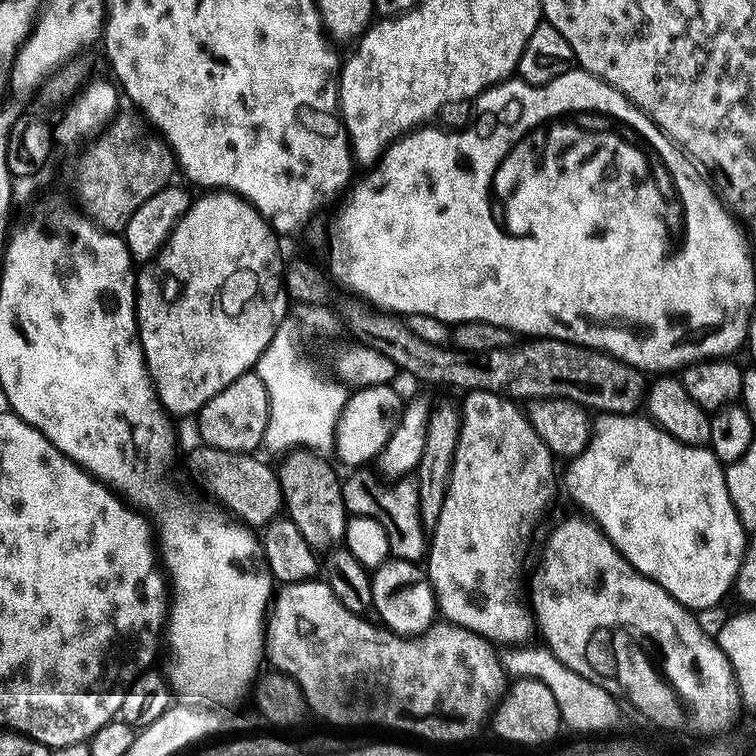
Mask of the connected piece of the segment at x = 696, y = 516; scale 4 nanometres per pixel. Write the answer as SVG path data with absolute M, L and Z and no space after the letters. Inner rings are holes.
M600 414L595 417L594 423L591 425L587 446L579 454L571 457L567 464L568 473L565 476L563 473L562 484L563 487L564 484L568 487L568 492L576 499L577 506L584 511L581 513L590 517L592 523L607 536L608 541L633 564L638 572L653 580L658 586L662 586L662 590L669 592L679 604L683 604L689 610L712 608L728 591L730 593L733 591L736 576L740 572L740 564L744 561L746 529L738 518L736 507L730 502L730 494L726 490L724 481L724 468L719 458L712 453L711 447L683 444L680 440L675 440L670 433L665 432L659 424L640 414L630 416Z

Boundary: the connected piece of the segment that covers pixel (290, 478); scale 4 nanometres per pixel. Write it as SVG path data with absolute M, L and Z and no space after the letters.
M292 450L283 457L281 464L278 464L278 475L282 494L284 495L284 508L286 509L287 519L298 526L302 538L314 550L330 550L339 545L344 539L344 527L348 525L348 516L344 510L344 490L341 477L336 477L336 472L323 460L323 455L317 454L312 450Z

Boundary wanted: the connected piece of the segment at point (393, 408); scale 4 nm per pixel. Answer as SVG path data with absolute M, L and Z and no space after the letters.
M392 384L358 388L345 399L334 439L334 453L342 463L360 466L363 460L375 461L384 451L402 409L402 397L394 389Z

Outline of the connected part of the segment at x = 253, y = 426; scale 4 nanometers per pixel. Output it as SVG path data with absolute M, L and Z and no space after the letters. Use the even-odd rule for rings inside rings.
M254 370L243 372L230 386L218 390L214 398L210 398L200 407L200 436L205 445L218 450L230 450L252 454L264 442L266 426L268 425L268 395L266 382Z

